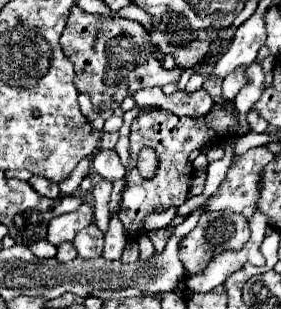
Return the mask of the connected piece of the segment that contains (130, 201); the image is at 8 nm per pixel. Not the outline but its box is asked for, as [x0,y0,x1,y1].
[120,103,240,239]

